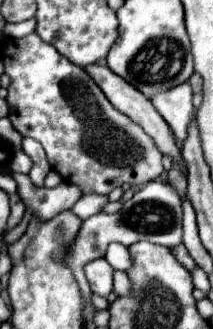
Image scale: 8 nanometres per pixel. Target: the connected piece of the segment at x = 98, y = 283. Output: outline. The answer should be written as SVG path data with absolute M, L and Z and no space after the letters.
M104 258L90 260L84 266L84 272L86 272L86 278L90 282L92 292L96 292L104 298L112 292L112 266Z

